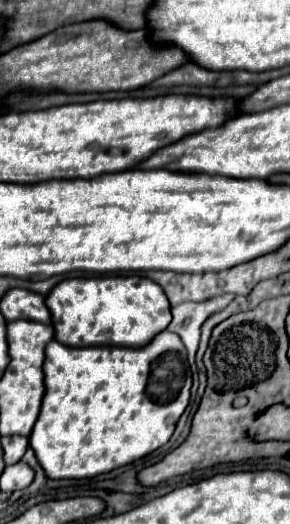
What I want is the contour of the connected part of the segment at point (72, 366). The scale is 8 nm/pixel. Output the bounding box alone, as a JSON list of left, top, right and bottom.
[29,330,191,478]

